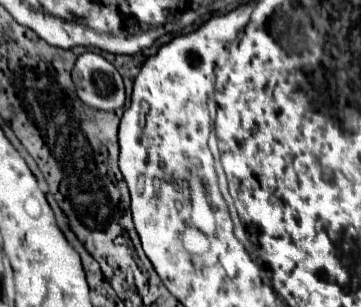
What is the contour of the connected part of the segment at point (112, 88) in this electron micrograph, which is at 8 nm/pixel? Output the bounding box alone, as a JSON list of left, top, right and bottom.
[72,52,126,110]

